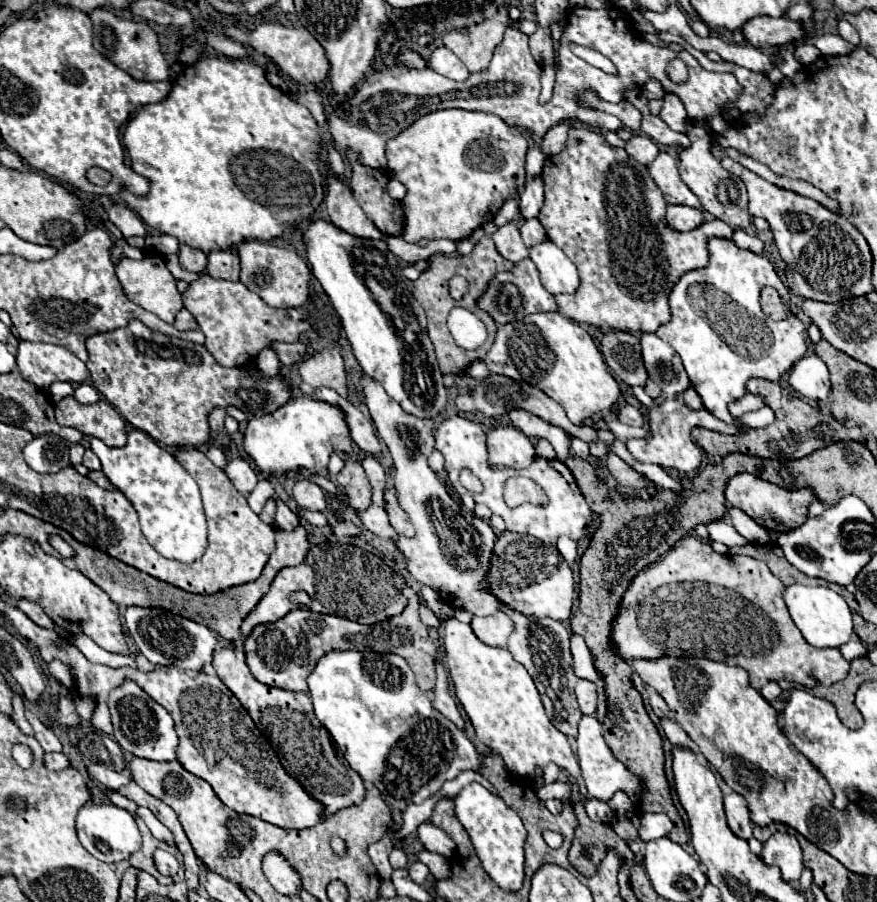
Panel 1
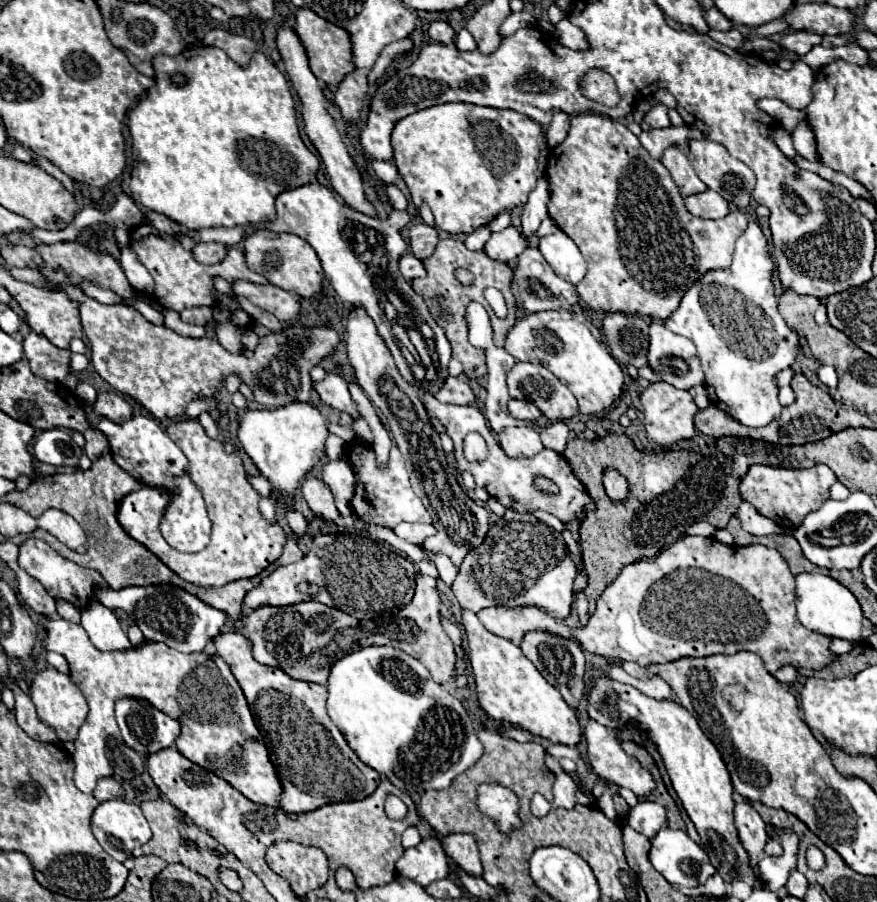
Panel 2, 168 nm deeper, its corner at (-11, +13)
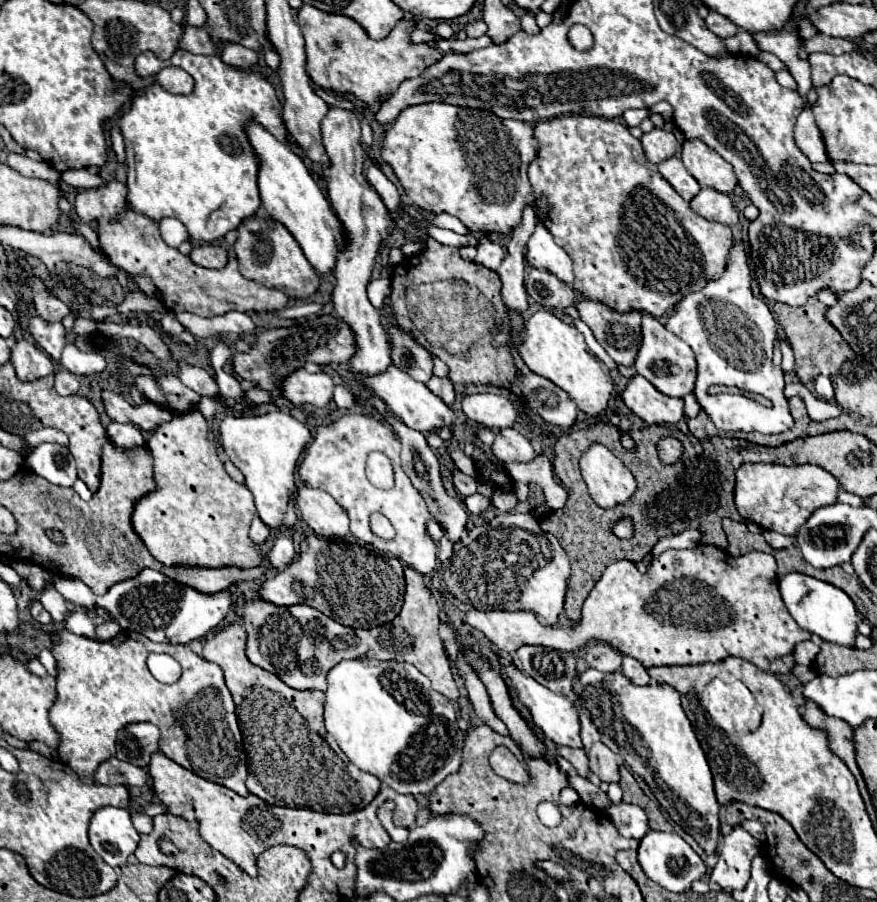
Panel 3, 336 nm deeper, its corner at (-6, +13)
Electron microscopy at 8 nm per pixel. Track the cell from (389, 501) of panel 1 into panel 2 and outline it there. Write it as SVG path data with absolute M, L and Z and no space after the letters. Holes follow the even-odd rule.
M356 444L354 448L348 448L348 454L356 454L356 464L352 464L356 472L356 496L352 502L352 508L356 514L360 514L366 522L382 524L388 528L394 528L400 522L430 522L430 514L426 512L420 498L414 494L408 478L408 470L404 466L404 458L396 446L390 450L390 466L378 468L374 450L364 444Z

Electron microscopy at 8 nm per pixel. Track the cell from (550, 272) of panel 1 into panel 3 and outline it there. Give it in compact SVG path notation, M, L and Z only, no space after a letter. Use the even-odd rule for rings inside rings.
M537 222L525 250L525 260L539 270L551 270L559 280L567 282L567 286L573 284L573 264L567 252L555 244L551 232Z

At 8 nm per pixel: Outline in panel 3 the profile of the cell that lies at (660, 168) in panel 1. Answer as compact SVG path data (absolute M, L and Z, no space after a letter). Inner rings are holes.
M669 158L665 162L661 162L659 166L659 172L661 176L677 190L677 194L683 198L683 200L693 200L699 192L699 182L687 172L687 168L683 166L681 158Z

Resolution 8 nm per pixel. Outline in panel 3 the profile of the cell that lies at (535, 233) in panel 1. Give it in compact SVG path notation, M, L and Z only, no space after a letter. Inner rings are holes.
M531 268L525 278L527 294L543 308L567 308L575 304L575 292L547 270Z

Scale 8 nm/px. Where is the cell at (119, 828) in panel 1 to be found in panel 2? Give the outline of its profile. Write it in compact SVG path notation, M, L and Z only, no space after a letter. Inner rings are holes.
M112 798L92 814L92 832L100 846L116 860L126 860L136 846L150 840L150 826L138 804Z

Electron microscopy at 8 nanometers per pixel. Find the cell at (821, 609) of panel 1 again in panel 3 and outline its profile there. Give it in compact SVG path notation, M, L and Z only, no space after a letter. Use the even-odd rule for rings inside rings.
M793 572L793 574L787 574L779 582L779 592L781 592L781 598L783 598L789 614L803 630L821 636L825 642L833 642L839 646L853 646L855 644L859 616L857 616L855 604L841 588L827 584L823 580Z

